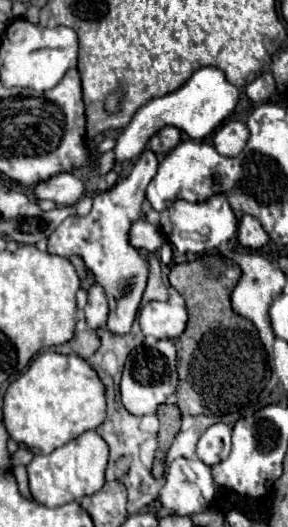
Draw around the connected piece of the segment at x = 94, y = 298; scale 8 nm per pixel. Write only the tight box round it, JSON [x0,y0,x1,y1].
[84,284,108,328]

